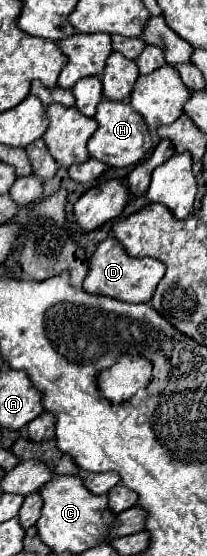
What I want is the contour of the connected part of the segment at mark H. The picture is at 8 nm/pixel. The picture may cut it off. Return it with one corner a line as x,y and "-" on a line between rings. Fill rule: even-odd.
103,99
97,105
95,119
99,123
99,129
89,139
87,149
89,149
89,155
93,159
99,159
109,167
129,167
129,165
141,161
147,155
147,151
151,149
151,145
153,145
149,129
143,123
143,117
139,113
135,113
129,103

